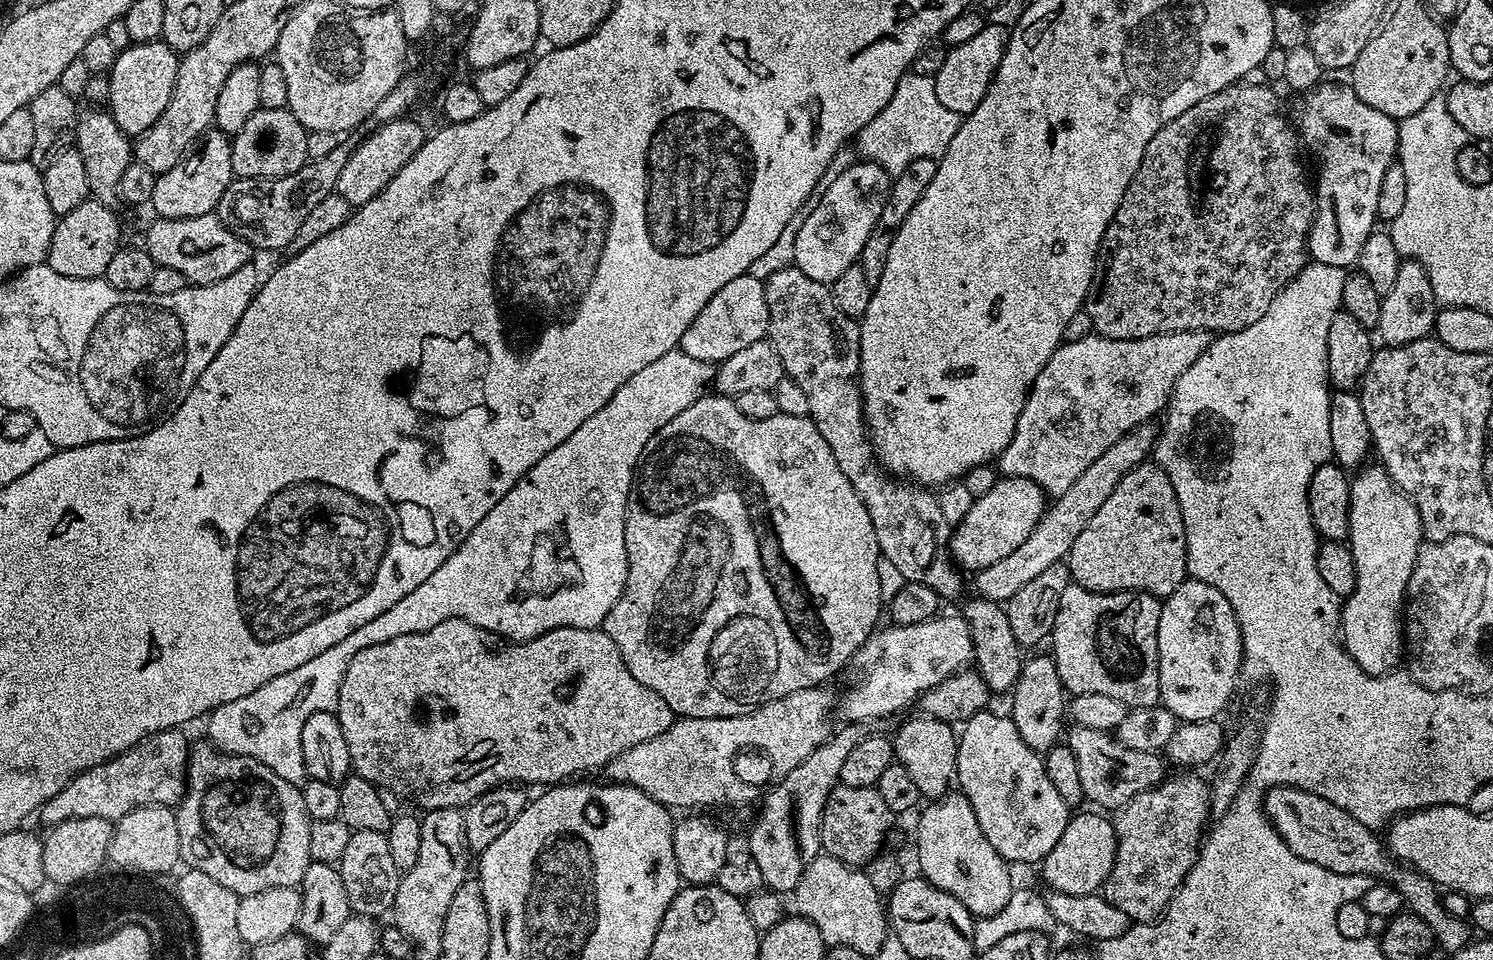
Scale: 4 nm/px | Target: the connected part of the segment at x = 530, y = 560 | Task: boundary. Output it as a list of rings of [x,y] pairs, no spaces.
[[[679,350],[662,354],[662,358],[650,362],[650,366],[638,370],[638,374],[634,374],[634,378],[630,378],[630,382],[622,382],[622,386],[618,386],[614,398],[610,398],[610,402],[606,402],[606,406],[602,406],[602,410],[598,410],[598,414],[586,418],[586,422],[582,422],[582,426],[578,426],[578,430],[574,430],[574,434],[570,434],[570,438],[566,438],[566,442],[562,442],[562,446],[554,446],[554,450],[550,450],[550,454],[546,454],[546,458],[542,458],[537,464],[530,466],[527,474],[505,494],[502,502],[498,502],[498,506],[494,506],[494,510],[490,510],[490,514],[486,514],[486,518],[482,518],[482,522],[478,522],[478,526],[474,526],[474,530],[470,530],[470,534],[458,545],[454,554],[450,554],[450,558],[446,558],[446,562],[442,562],[442,566],[438,566],[438,570],[434,570],[434,574],[430,574],[430,578],[426,578],[426,582],[422,582],[422,586],[418,586],[418,590],[406,594],[406,598],[402,598],[402,602],[394,602],[394,606],[390,606],[390,610],[386,610],[386,614],[378,614],[378,618],[374,618],[374,622],[366,622],[366,626],[358,626],[358,630],[346,634],[346,638],[342,638],[342,642],[330,646],[330,650],[322,650],[322,654],[310,658],[310,662],[306,662],[286,674],[278,674],[278,678],[270,678],[270,682],[266,682],[266,686],[258,686],[258,690],[246,694],[246,698],[238,698],[238,702],[226,702],[226,706],[215,708],[206,720],[209,736],[207,739],[212,747],[219,748],[222,752],[231,752],[234,756],[254,758],[258,762],[262,762],[262,766],[270,766],[270,770],[274,770],[274,774],[278,774],[278,778],[286,778],[286,782],[300,786],[305,783],[308,774],[302,758],[302,726],[306,726],[306,718],[310,718],[310,714],[331,712],[338,706],[338,694],[342,686],[342,678],[346,674],[346,666],[350,666],[350,658],[354,658],[354,654],[366,650],[366,646],[374,646],[378,642],[390,642],[390,638],[398,638],[402,634],[425,632],[430,630],[430,626],[438,626],[438,622],[446,622],[446,618],[462,618],[474,626],[482,626],[482,630],[490,630],[494,634],[498,634],[509,642],[532,640],[555,628],[601,627],[606,614],[610,614],[614,602],[618,602],[618,598],[626,586],[628,559],[626,558],[624,527],[628,513],[628,496],[632,493],[632,479],[636,476],[636,467],[640,461],[642,450],[646,450],[646,442],[650,442],[650,438],[654,438],[654,434],[658,430],[662,430],[662,426],[666,426],[666,422],[670,422],[670,418],[678,418],[678,414],[682,414],[682,410],[686,410],[686,406],[694,406],[694,402],[698,402],[698,398],[709,391],[713,380],[713,365],[698,362],[698,358],[690,358],[690,354]]]

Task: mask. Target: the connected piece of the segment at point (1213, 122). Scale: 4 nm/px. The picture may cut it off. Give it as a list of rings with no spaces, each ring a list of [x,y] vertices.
[[[1252,82],[1231,84],[1229,88],[1198,102],[1198,106],[1190,106],[1190,110],[1166,122],[1166,126],[1150,138],[1138,174],[1134,174],[1130,186],[1126,186],[1126,194],[1122,194],[1122,202],[1110,226],[1106,226],[1106,234],[1100,243],[1100,254],[1096,258],[1086,301],[1086,311],[1090,314],[1095,335],[1104,336],[1107,340],[1141,340],[1171,332],[1237,332],[1246,326],[1254,326],[1254,322],[1270,310],[1270,302],[1274,302],[1276,295],[1309,263],[1308,231],[1312,217],[1316,215],[1316,198],[1309,177],[1308,180],[1304,177],[1304,164],[1300,161],[1302,141],[1286,112],[1280,109],[1279,98],[1270,89],[1263,88],[1268,86],[1248,83]]]

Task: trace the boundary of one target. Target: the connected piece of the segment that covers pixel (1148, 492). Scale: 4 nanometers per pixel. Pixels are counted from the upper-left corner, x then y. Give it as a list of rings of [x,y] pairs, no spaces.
[[[1155,462],[1140,464],[1130,474],[1114,486],[1110,498],[1102,502],[1102,507],[1094,513],[1094,518],[1086,522],[1086,530],[1078,534],[1074,546],[1068,551],[1066,561],[1072,583],[1091,592],[1148,592],[1151,596],[1165,597],[1174,594],[1178,586],[1188,576],[1186,562],[1186,526],[1182,522],[1182,510],[1178,506],[1178,494],[1170,486]]]

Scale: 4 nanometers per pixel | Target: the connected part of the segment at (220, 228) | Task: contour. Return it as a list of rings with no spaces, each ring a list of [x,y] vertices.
[[[213,214],[198,218],[178,218],[177,220],[153,219],[146,234],[144,247],[156,266],[178,270],[189,285],[218,282],[234,274],[241,266],[253,263],[254,249],[238,234],[234,234]]]

